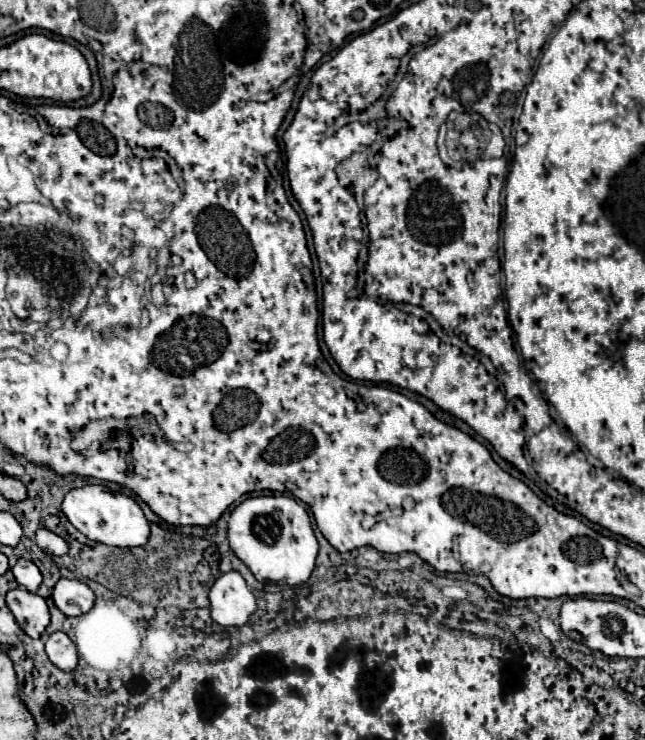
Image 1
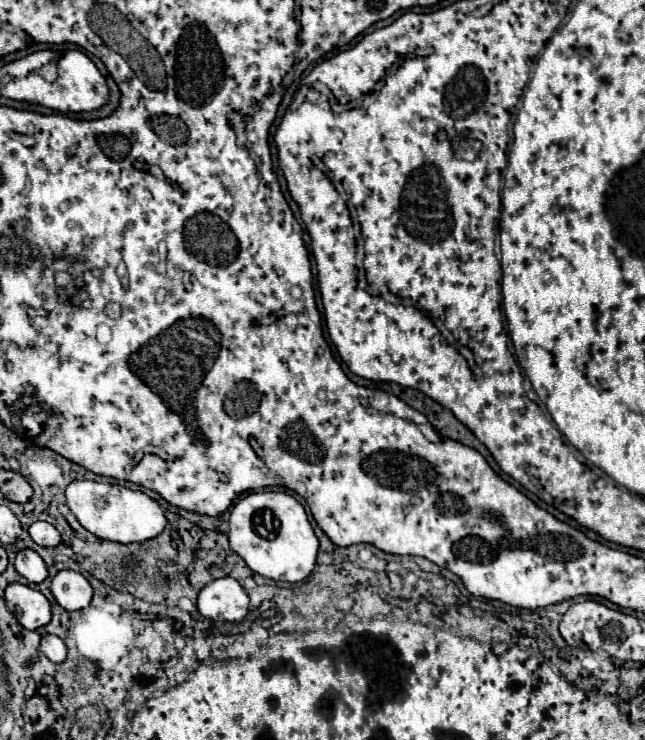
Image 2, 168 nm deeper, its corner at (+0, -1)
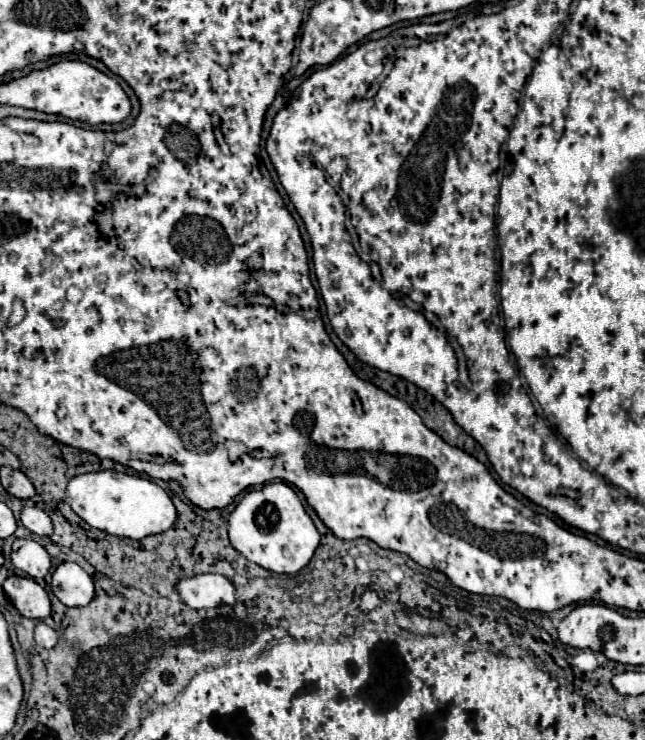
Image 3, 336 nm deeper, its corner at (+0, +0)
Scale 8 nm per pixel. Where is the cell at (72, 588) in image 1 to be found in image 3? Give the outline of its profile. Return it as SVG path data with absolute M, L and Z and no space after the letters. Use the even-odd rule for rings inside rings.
M61 563L53 573L53 595L67 607L83 607L93 599L93 579L77 563Z

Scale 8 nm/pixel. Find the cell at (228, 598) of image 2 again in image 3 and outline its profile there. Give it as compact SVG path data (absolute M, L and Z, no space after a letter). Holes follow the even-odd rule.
M217 573L185 577L175 583L179 599L191 609L207 609L235 603L235 587L229 579Z

